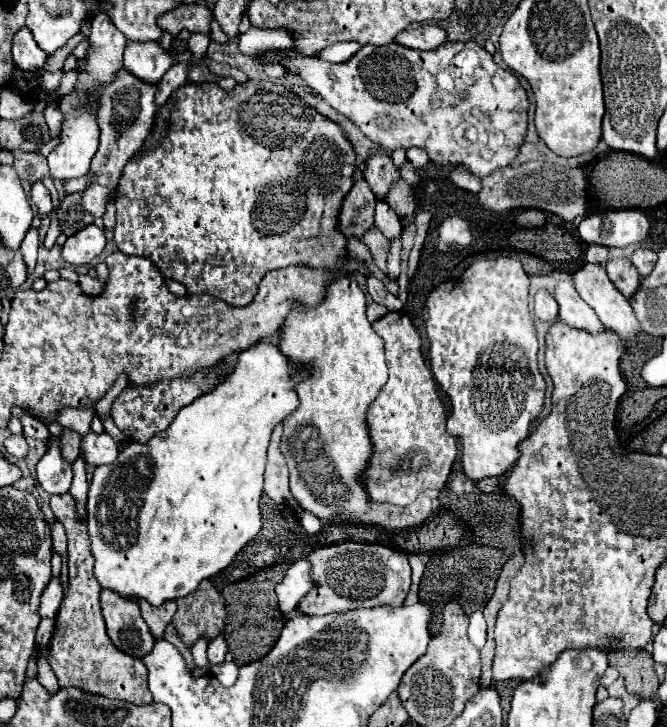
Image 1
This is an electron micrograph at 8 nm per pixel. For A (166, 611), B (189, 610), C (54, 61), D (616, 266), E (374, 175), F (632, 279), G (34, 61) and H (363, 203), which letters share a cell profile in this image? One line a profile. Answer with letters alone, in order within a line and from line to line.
A
B
C
D F
E
G
H

